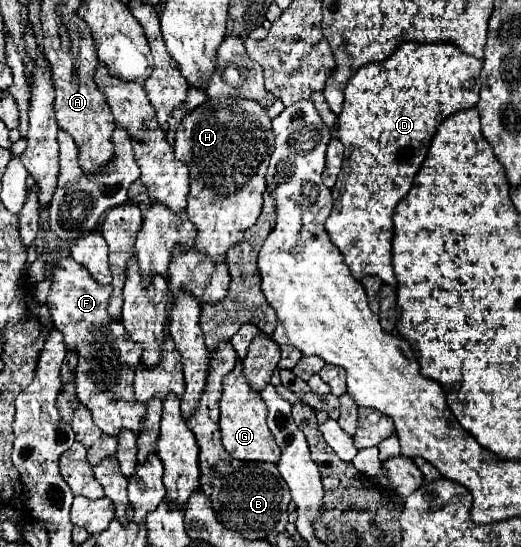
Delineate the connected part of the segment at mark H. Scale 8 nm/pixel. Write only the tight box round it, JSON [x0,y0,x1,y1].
[175,97,275,257]

